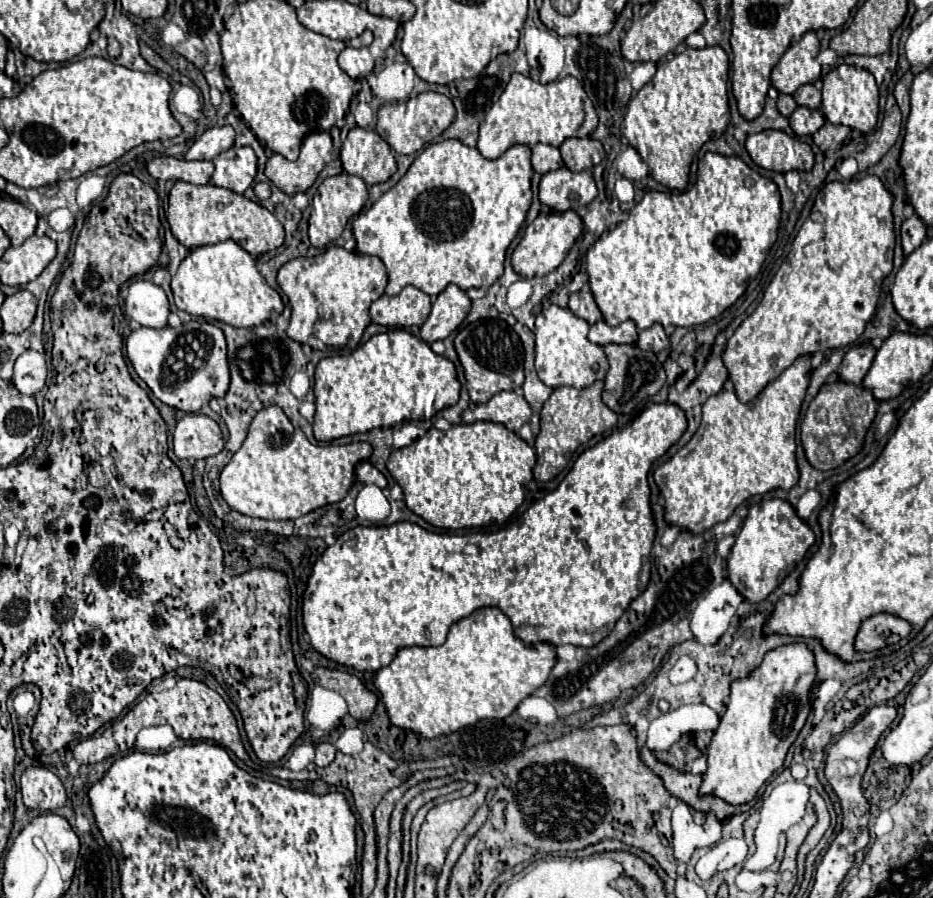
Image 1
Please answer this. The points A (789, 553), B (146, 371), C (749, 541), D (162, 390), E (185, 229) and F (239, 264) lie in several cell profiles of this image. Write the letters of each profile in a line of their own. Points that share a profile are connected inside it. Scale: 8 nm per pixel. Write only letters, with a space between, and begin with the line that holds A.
A C
B D
E
F

